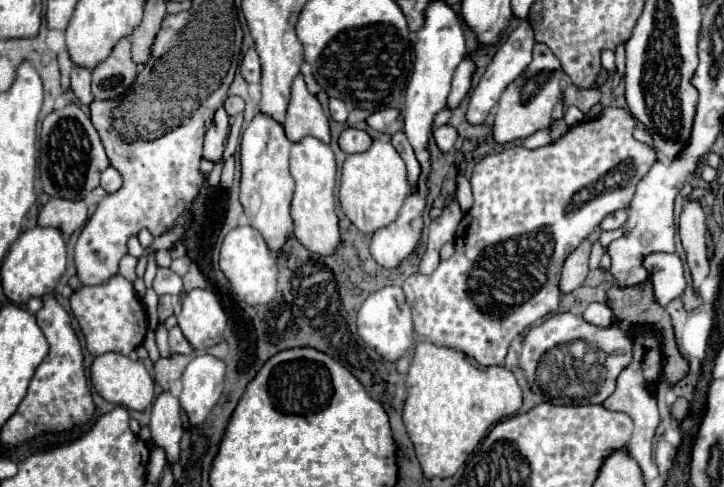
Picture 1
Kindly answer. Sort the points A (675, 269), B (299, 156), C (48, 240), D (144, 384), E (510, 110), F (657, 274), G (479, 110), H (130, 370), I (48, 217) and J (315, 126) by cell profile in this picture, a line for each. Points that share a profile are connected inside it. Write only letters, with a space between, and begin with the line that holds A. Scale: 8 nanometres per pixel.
A F
B
C
D H
E
G
I
J

